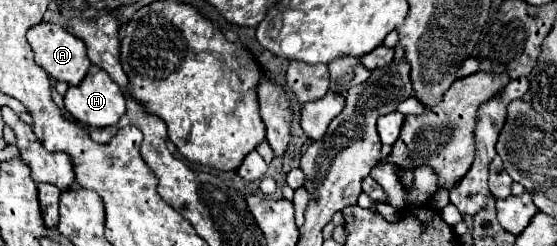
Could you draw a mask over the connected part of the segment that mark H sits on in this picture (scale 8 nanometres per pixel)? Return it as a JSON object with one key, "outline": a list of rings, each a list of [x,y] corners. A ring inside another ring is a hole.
{"outline":[[[89,73],[79,85],[65,93],[65,109],[91,127],[109,127],[125,113],[125,95],[121,87],[105,73]]]}

